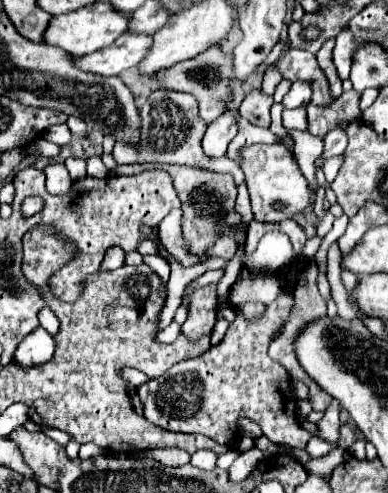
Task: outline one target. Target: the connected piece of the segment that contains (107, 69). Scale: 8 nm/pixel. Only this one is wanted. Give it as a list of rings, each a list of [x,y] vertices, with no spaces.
[[[123,34],[111,46],[77,58],[75,66],[91,74],[119,76],[121,72],[137,66],[143,60],[151,42],[153,38],[147,34]]]

